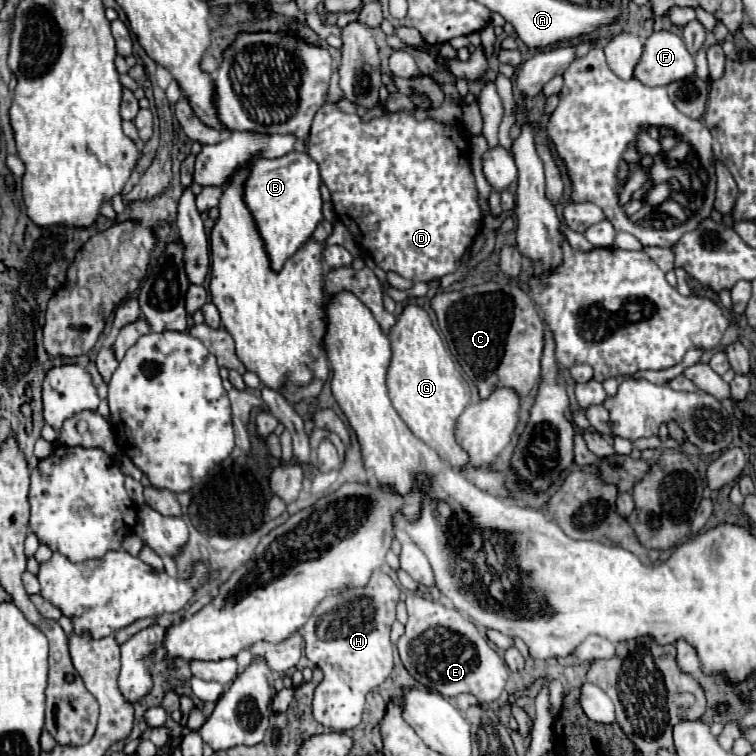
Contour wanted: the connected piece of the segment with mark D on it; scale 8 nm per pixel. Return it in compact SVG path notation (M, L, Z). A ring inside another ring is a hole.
M326 103L320 107L320 111L314 117L312 129L310 129L310 149L308 155L318 163L320 167L320 175L326 183L326 187L332 193L332 203L338 215L338 221L342 221L346 225L346 229L350 231L350 235L354 237L354 241L358 243L358 247L366 249L372 257L374 263L378 267L382 267L384 271L394 271L400 277L418 283L418 281L430 281L430 279L440 279L448 273L456 271L456 261L462 259L462 255L470 249L474 237L480 233L482 229L482 211L478 207L478 191L476 191L476 183L474 183L474 175L468 167L468 141L464 139L464 165L458 163L460 161L460 147L458 147L458 137L460 135L460 127L458 125L444 125L432 119L426 121L418 121L414 119L412 113L404 113L404 111L396 111L390 115L382 115L378 119L372 119L370 123L362 123L358 115L346 115L342 111L336 109L334 103Z

